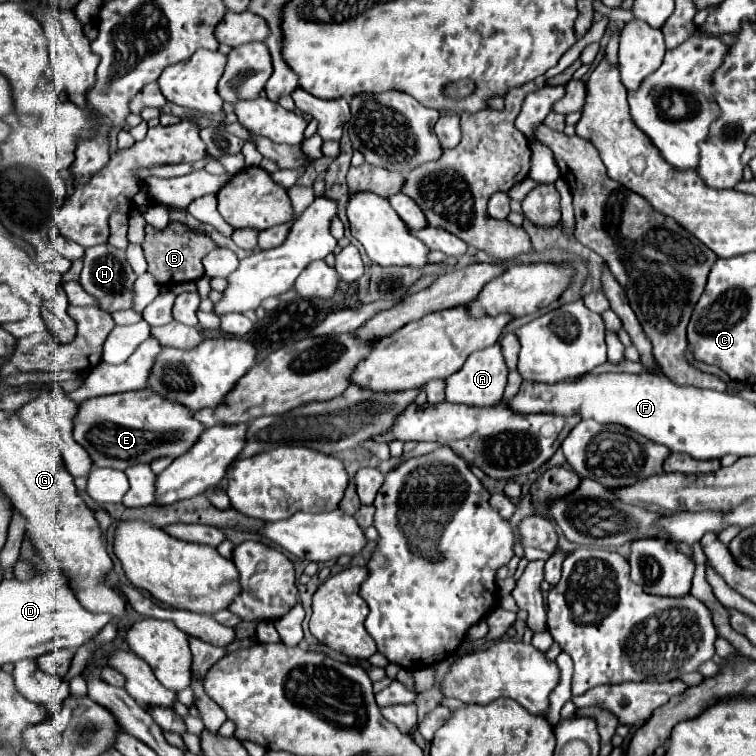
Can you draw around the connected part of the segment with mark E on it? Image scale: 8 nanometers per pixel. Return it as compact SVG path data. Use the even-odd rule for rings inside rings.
M149 389L85 399L79 405L73 423L73 437L91 455L93 465L121 471L131 465L151 463L165 455L175 459L189 451L197 437L205 431L205 427L191 417L189 409L169 403Z

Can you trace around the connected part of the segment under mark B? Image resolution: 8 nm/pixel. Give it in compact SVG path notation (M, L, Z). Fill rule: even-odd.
M169 223L167 229L163 229L163 231L155 231L153 227L147 225L145 231L147 231L147 241L143 243L143 251L145 251L147 265L149 265L147 271L155 277L155 281L159 285L175 285L175 283L183 283L183 281L197 281L199 277L205 275L201 259L211 249L217 247L209 237L195 233L195 231L189 231L181 223Z

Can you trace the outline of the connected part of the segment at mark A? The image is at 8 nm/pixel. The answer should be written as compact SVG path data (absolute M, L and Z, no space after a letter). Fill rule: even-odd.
M499 343L479 349L467 357L465 365L457 373L447 377L445 397L449 403L465 403L465 405L475 405L475 407L495 405L503 397L503 391L507 385L507 373L509 373L509 369L507 369L507 363L505 363Z

